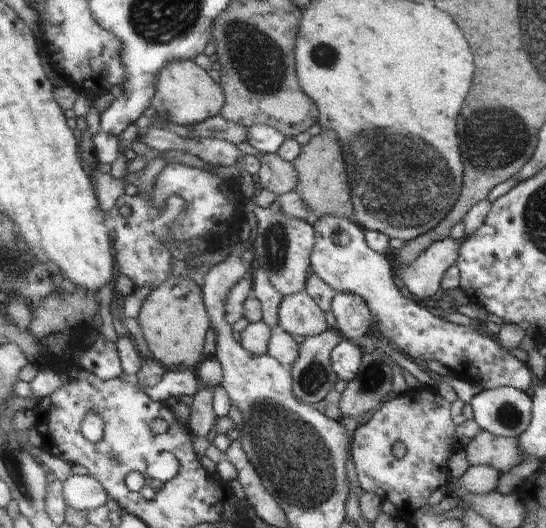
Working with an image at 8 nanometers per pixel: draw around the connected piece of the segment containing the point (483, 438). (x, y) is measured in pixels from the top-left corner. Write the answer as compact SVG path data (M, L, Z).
M485 430L466 440L464 450L470 465L486 465L495 468L500 475L518 466L523 458L515 438L496 436Z

